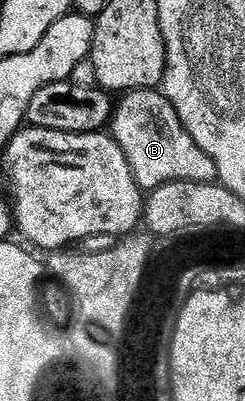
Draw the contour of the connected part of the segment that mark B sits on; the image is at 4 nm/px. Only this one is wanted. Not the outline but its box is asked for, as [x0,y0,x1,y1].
[111,89,216,191]

